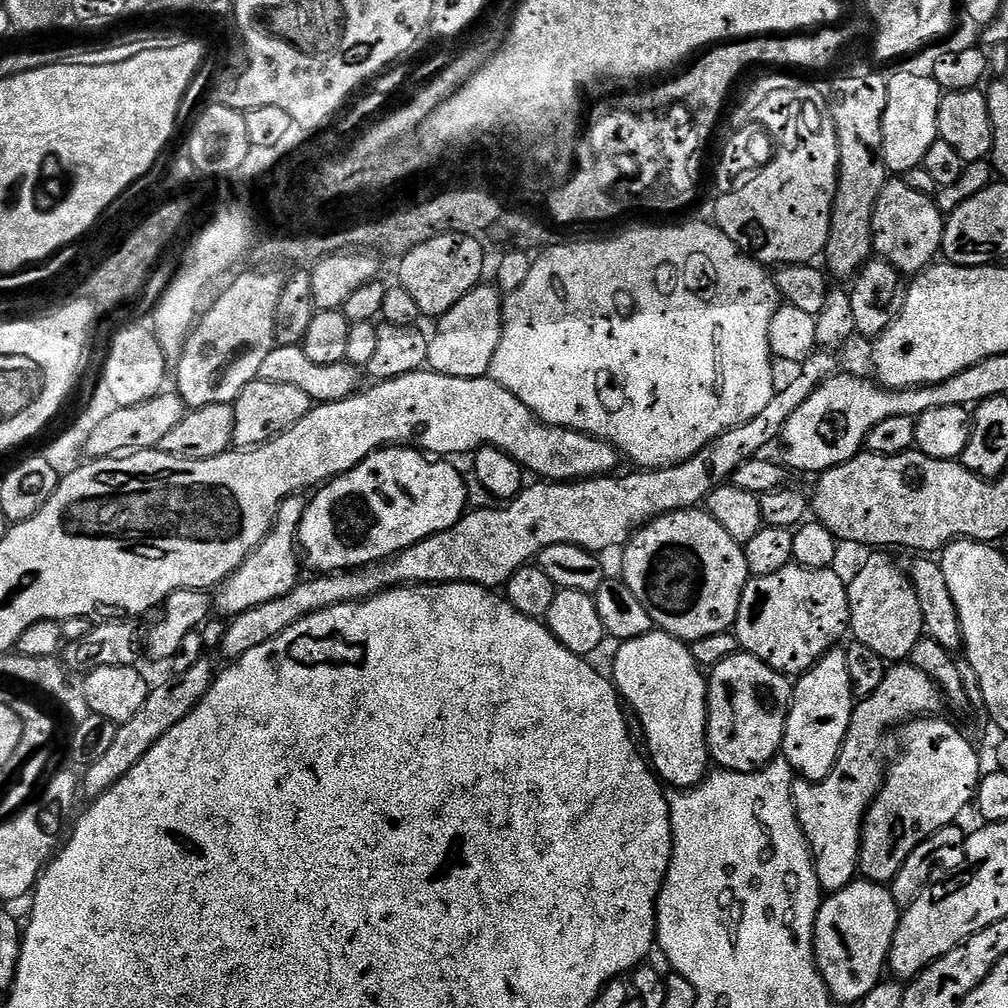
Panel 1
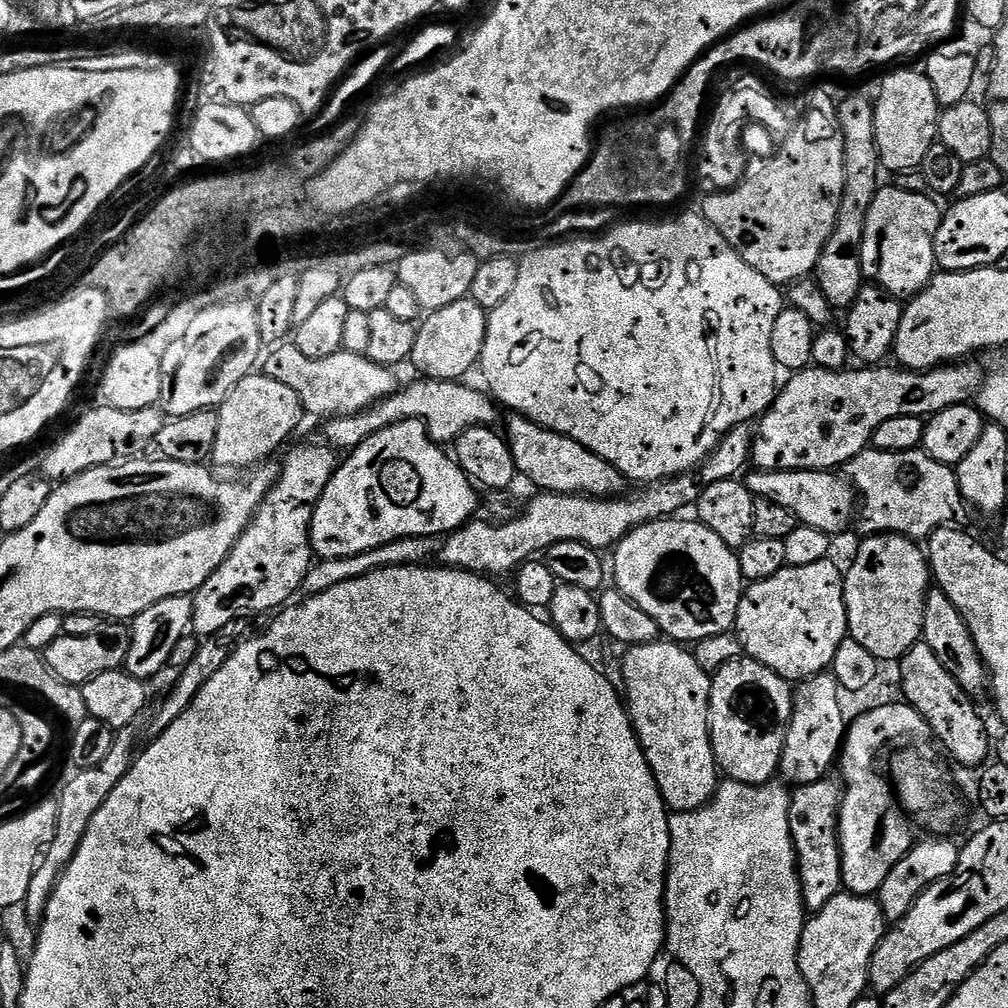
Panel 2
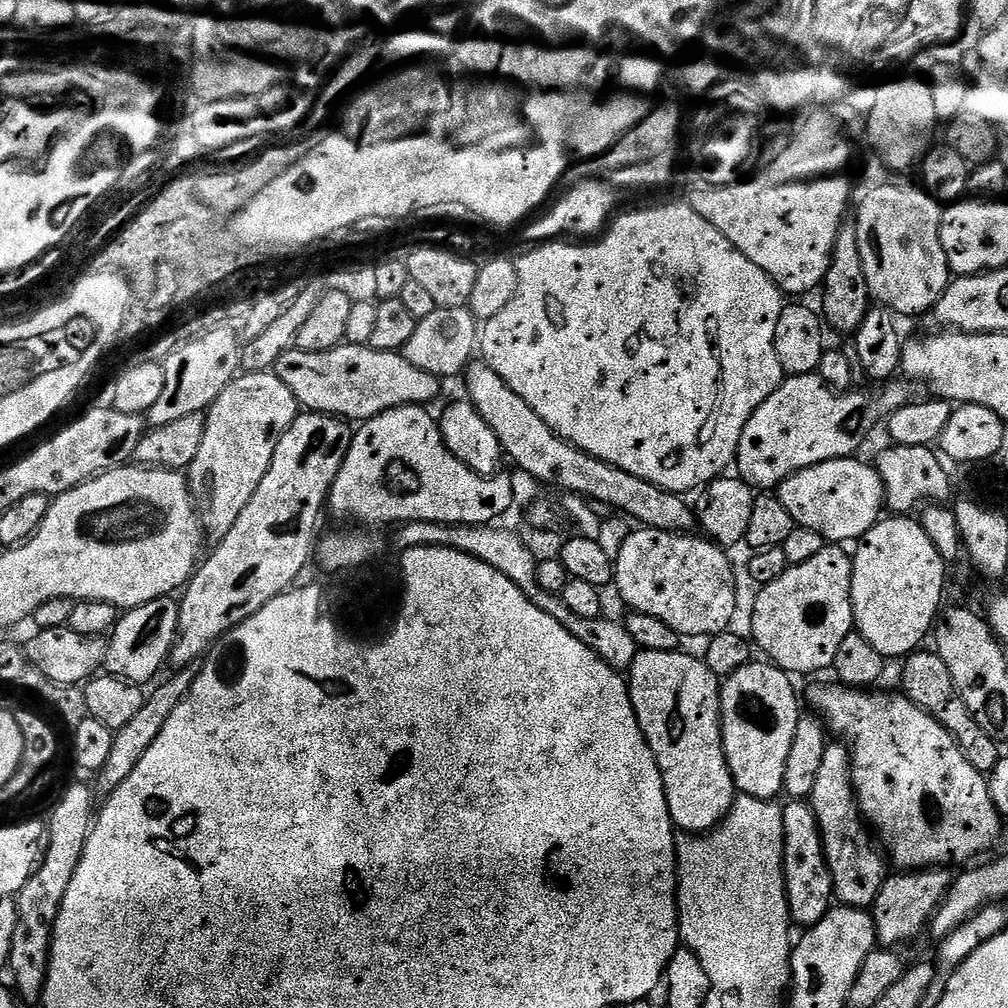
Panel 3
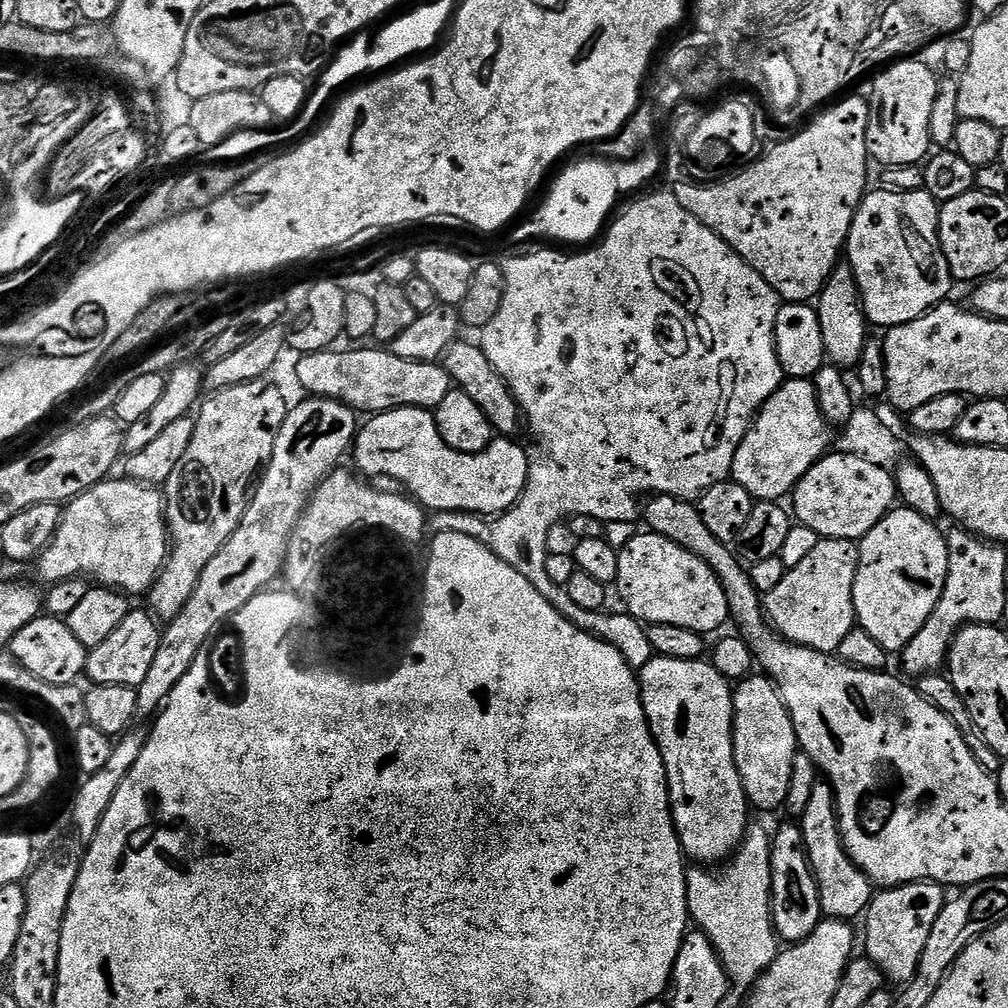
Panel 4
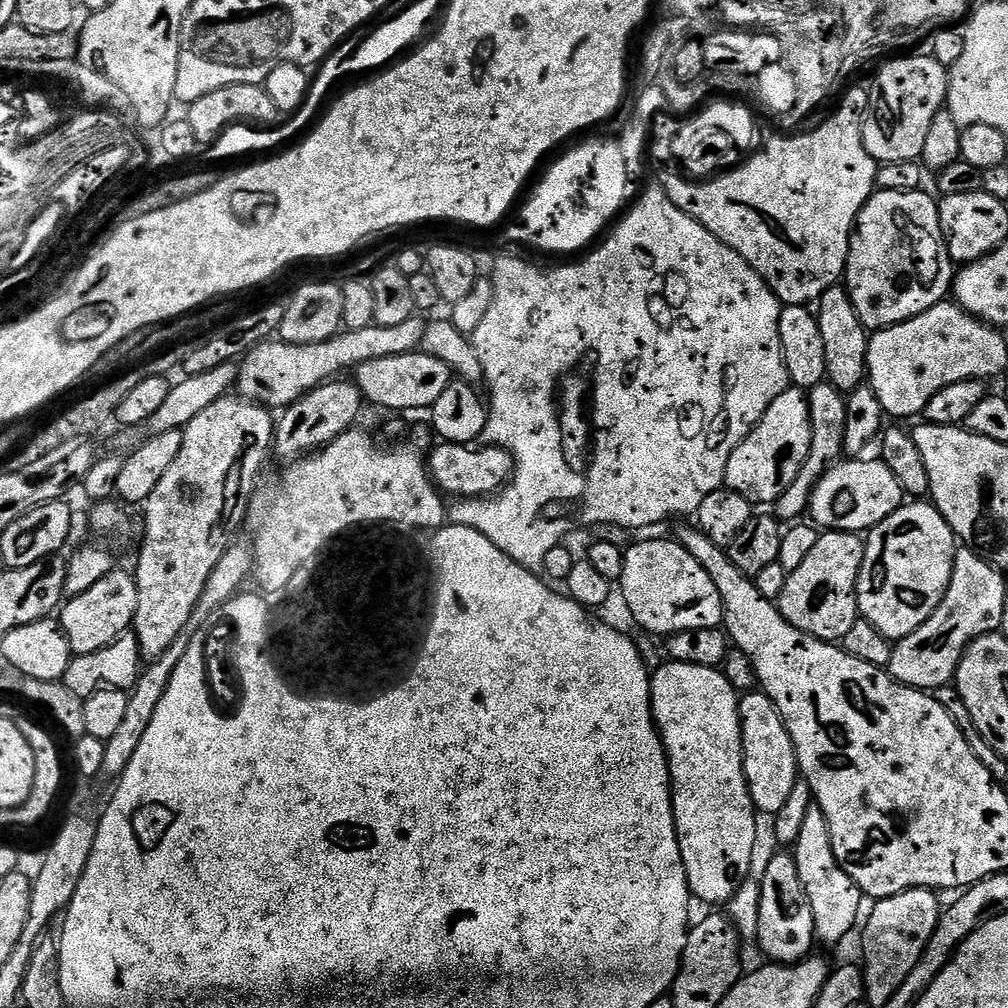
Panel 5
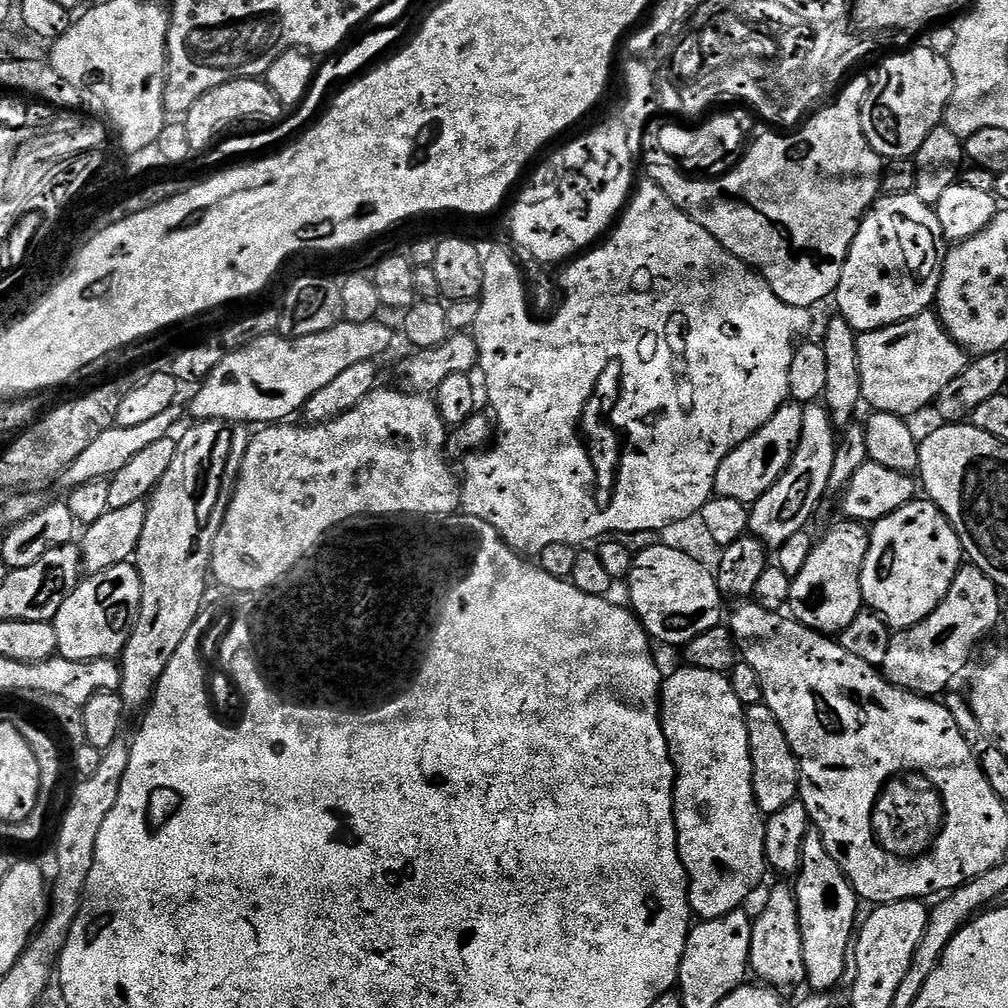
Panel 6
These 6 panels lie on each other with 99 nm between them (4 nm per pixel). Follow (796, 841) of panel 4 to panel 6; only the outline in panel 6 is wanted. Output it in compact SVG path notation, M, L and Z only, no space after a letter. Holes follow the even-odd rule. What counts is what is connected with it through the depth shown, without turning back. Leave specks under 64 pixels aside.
M791 887L774 889L769 894L760 917L757 915L752 921L750 972L759 983L774 988L781 994L788 994L791 988L803 985L808 979L806 962L802 958L802 930L798 902Z

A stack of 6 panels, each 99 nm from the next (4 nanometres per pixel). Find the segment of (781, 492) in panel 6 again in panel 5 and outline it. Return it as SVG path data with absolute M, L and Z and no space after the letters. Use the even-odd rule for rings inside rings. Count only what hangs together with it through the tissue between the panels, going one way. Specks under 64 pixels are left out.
M827 382L807 389L808 405L810 406L810 426L812 427L812 441L810 442L810 454L794 482L778 498L774 505L774 512L781 521L796 522L800 516L809 511L812 502L812 491L821 480L826 471L826 466L831 466L841 459L844 451L844 439L846 438L846 396L839 392L833 384Z

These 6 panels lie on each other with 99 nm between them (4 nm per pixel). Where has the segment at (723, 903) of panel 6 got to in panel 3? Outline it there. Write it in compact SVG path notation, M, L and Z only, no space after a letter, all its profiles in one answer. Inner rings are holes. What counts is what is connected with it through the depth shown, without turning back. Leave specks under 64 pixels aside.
M640 650L626 672L628 693L638 718L638 726L658 762L662 782L666 790L666 802L670 806L673 825L684 834L707 834L728 817L732 803L736 801L736 783L726 762L722 726L720 725L721 677L715 676L703 659L687 656L684 650L674 652L646 652Z

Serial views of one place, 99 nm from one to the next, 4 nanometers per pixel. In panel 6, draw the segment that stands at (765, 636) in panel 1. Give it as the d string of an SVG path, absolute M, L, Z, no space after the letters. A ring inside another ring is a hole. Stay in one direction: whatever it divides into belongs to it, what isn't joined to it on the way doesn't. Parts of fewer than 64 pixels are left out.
M840 518L840 521L825 534L817 539L810 550L810 558L806 558L806 566L797 576L792 577L790 586L790 598L788 599L787 611L792 619L815 632L825 634L838 634L854 622L854 618L865 607L864 595L862 594L862 566L866 562L866 554L870 550L870 538L872 533L867 523L858 520Z

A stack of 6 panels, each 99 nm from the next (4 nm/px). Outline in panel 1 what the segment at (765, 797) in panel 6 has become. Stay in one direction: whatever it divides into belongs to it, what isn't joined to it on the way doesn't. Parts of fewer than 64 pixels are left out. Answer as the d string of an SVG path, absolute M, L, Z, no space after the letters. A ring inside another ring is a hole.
M737 651L717 668L711 669L708 681L708 750L713 761L721 769L730 772L758 772L777 759L784 747L784 727L788 721L788 709L792 703L793 685L783 672L774 671L749 652Z

